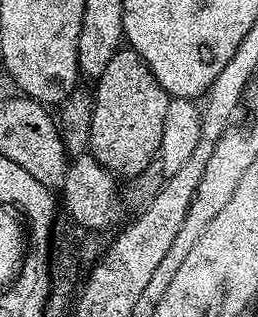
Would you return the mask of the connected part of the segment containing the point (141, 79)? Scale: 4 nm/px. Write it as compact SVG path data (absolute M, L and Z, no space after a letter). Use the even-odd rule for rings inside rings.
M132 49L116 51L107 64L107 69L95 80L93 91L93 116L91 117L91 137L88 154L94 155L114 176L141 175L151 165L155 153L159 149L159 141L163 141L163 121L167 118L167 105L171 96L159 85L159 81L151 73L149 65Z

